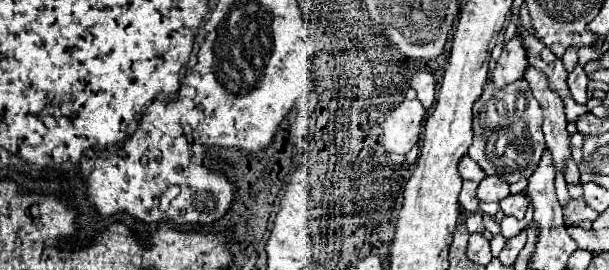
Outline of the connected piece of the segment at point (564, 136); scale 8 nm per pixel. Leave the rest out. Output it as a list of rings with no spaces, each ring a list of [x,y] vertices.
[[[528,66],[524,72],[524,80],[528,82],[534,98],[540,102],[542,112],[544,112],[544,122],[542,122],[542,132],[546,138],[546,146],[552,152],[554,166],[556,170],[564,170],[566,158],[570,158],[570,136],[566,132],[566,116],[564,116],[564,102],[548,86],[548,78],[544,72],[536,70],[534,66]]]

